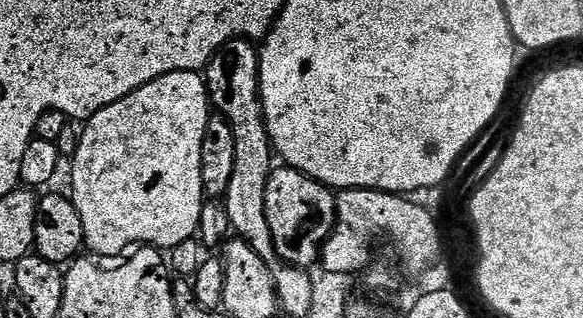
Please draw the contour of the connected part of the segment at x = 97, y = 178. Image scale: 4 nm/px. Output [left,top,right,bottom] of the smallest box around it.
[69,71,211,256]

